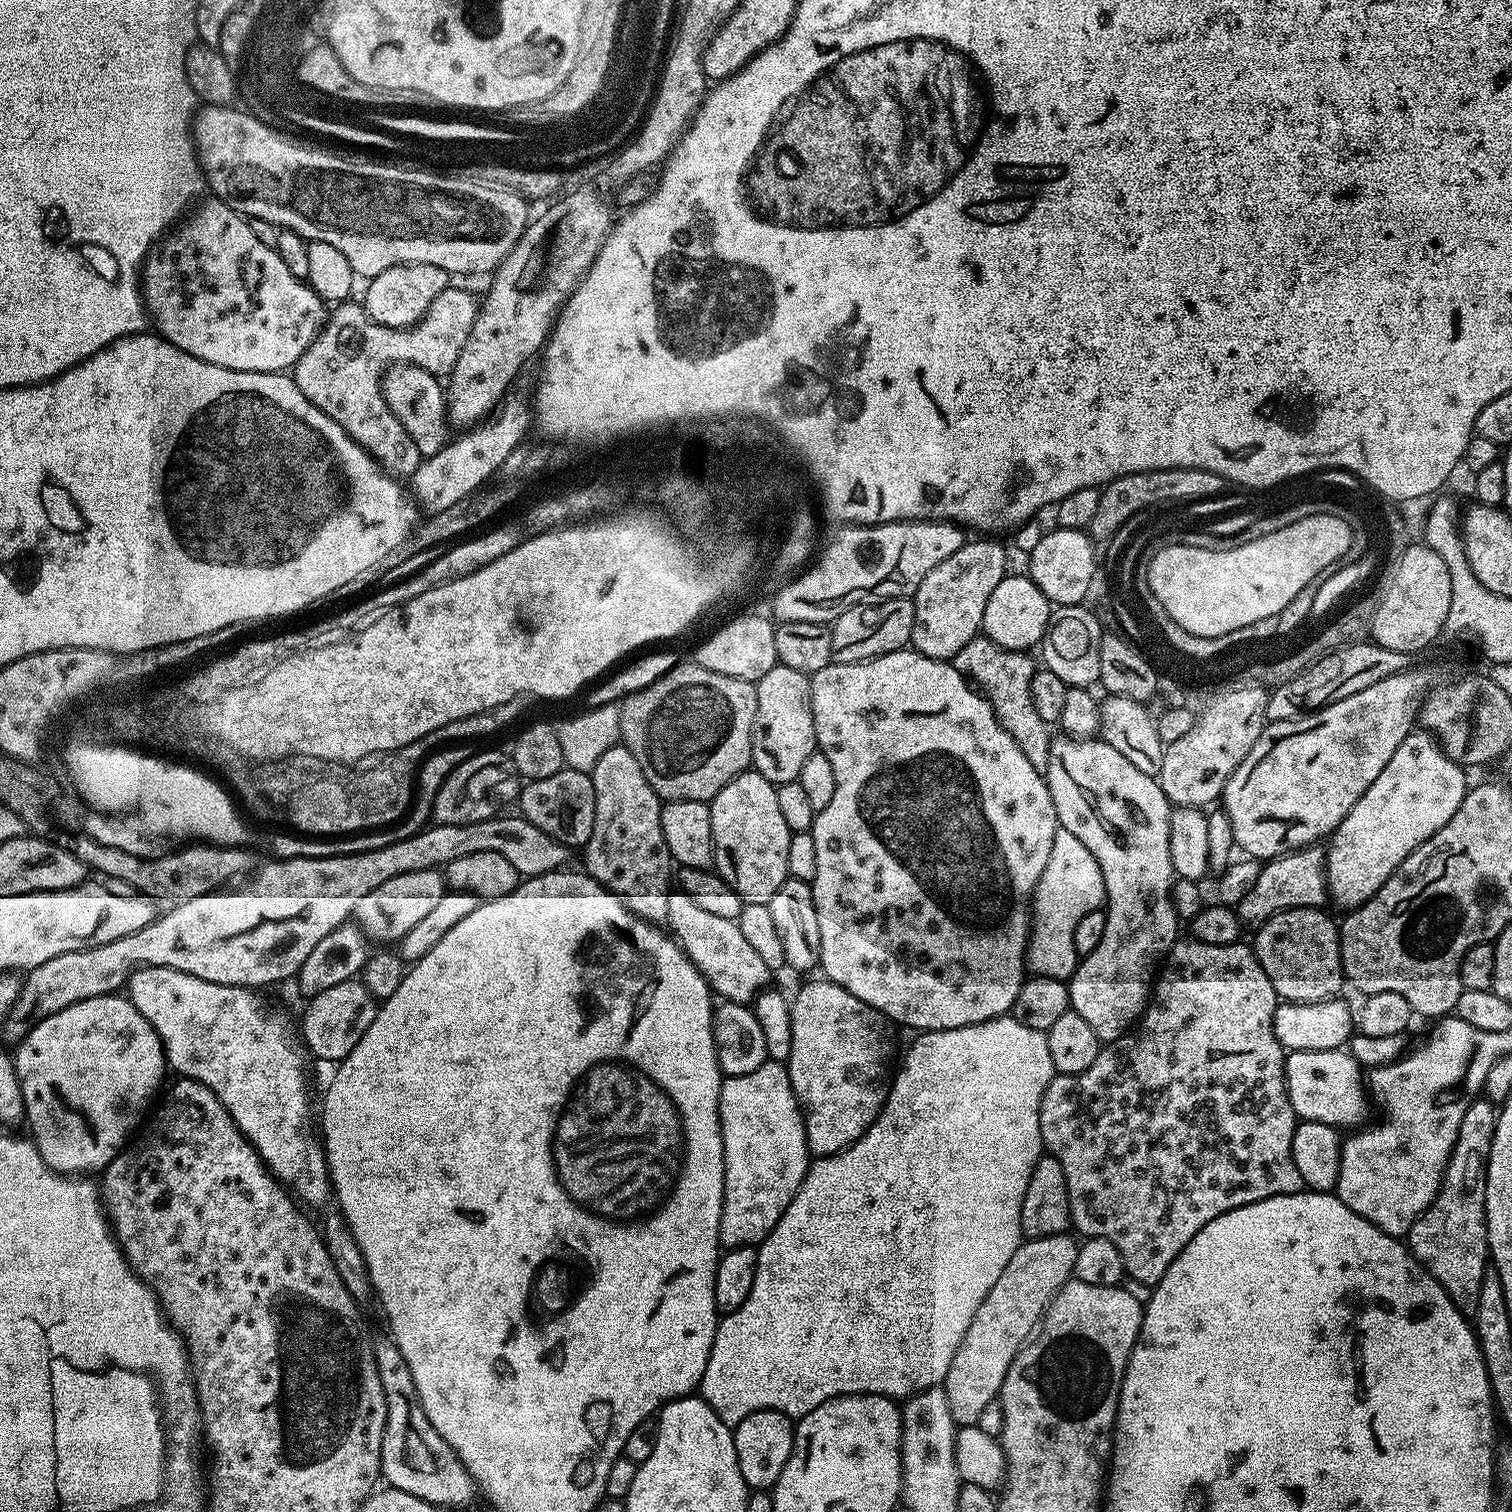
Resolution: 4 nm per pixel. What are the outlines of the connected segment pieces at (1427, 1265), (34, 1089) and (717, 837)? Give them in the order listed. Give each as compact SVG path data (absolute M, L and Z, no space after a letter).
M1477 1098L1462 1114L1462 1126L1454 1142L1452 1157L1444 1171L1438 1194L1434 1202L1410 1226L1406 1237L1409 1252L1425 1270L1446 1290L1461 1312L1468 1314L1475 1309L1478 1302L1478 1290L1482 1290L1484 1271L1490 1262L1488 1251L1488 1219L1484 1217L1486 1206L1486 1178L1488 1177L1488 1155L1492 1145L1492 1135L1496 1129L1497 1107L1487 1098Z
M124 994L90 997L77 1004L66 1006L65 1009L58 1010L58 1014L50 1014L45 1020L40 1020L35 1024L15 1048L17 1050L16 1052L14 1050L14 1063L17 1078L21 1084L22 1098L25 1100L26 1124L32 1127L31 1139L42 1154L46 1166L50 1166L55 1172L61 1174L93 1174L92 1172L99 1173L107 1168L129 1143L129 1141L127 1142L128 1135L135 1130L136 1123L143 1118L144 1111L147 1110L148 1103L152 1100L152 1095L159 1090L160 1083L164 1080L164 1068L166 1072L164 1041L154 1030L154 1026L150 1022L146 1022L146 1018L142 1018L142 1014Z
M755 770L743 772L738 778L713 796L710 801L712 813L710 814L710 826L712 827L712 841L714 842L715 871L720 873L724 881L732 887L739 896L750 904L769 904L778 894L778 890L789 879L787 856L790 855L790 838L793 832L786 826L782 819L782 813L778 810L777 785L770 783Z

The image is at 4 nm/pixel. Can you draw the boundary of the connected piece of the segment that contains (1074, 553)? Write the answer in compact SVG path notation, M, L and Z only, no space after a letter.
M1056 526L1053 529L1043 533L1038 546L1027 557L1027 575L1053 605L1084 604L1091 579L1098 575L1093 541L1087 531L1078 528Z

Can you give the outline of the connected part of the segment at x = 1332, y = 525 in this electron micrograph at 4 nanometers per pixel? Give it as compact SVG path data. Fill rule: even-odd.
M1318 513L1234 550L1165 546L1149 564L1150 590L1178 626L1199 637L1216 638L1278 615L1317 573L1338 562L1352 545L1351 528L1342 517Z

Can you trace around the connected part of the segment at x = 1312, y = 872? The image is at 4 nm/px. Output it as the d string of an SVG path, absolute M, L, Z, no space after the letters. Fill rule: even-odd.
M1319 847L1301 848L1299 852L1288 852L1277 856L1261 867L1258 882L1246 898L1235 905L1234 911L1240 918L1241 925L1259 926L1279 912L1291 908L1314 908L1323 905L1326 900L1326 856Z

